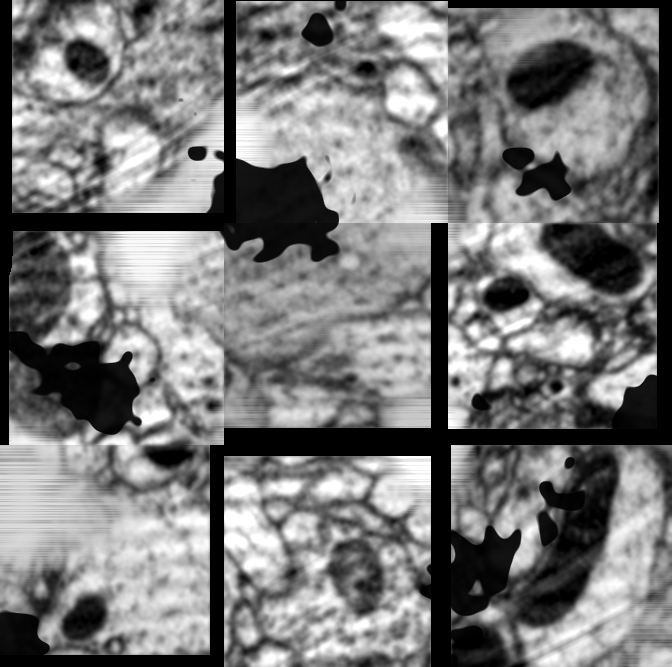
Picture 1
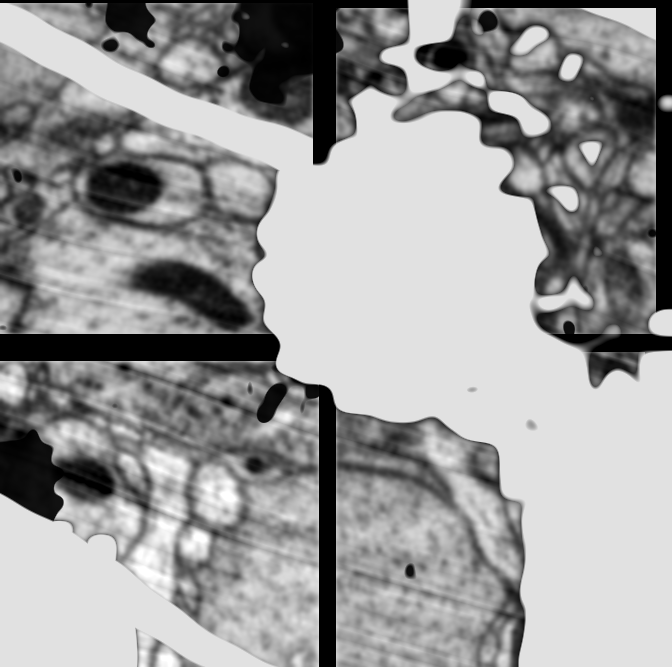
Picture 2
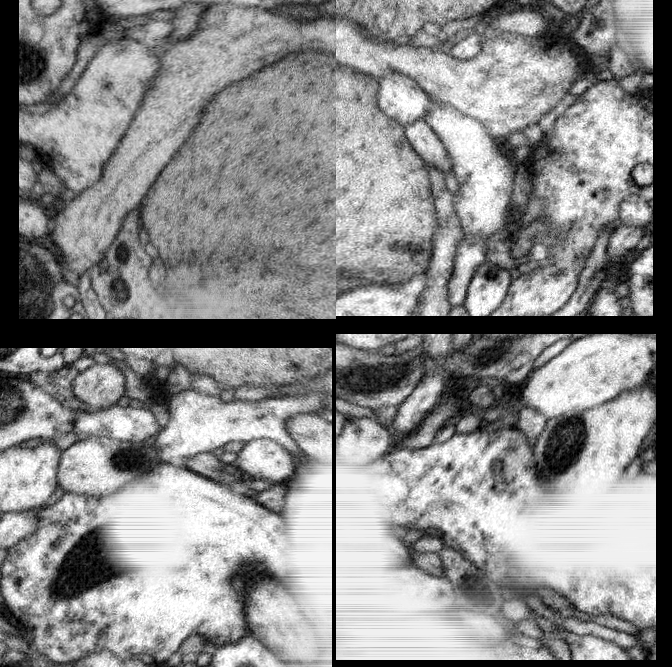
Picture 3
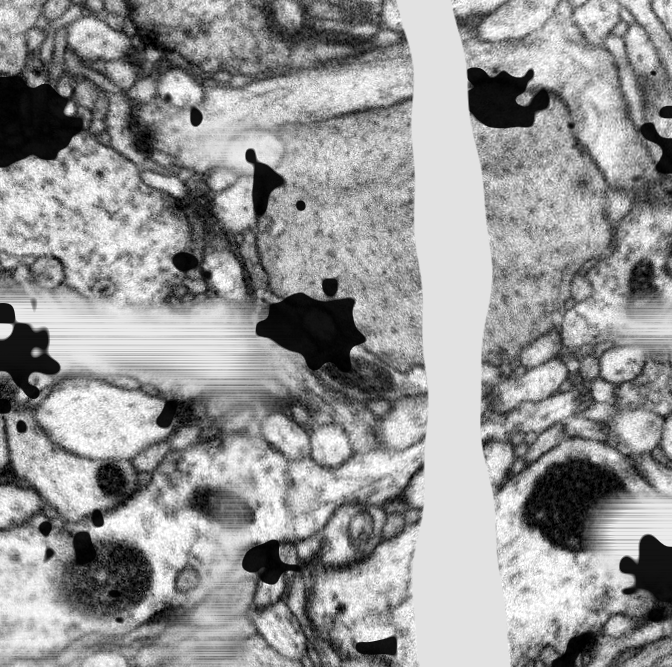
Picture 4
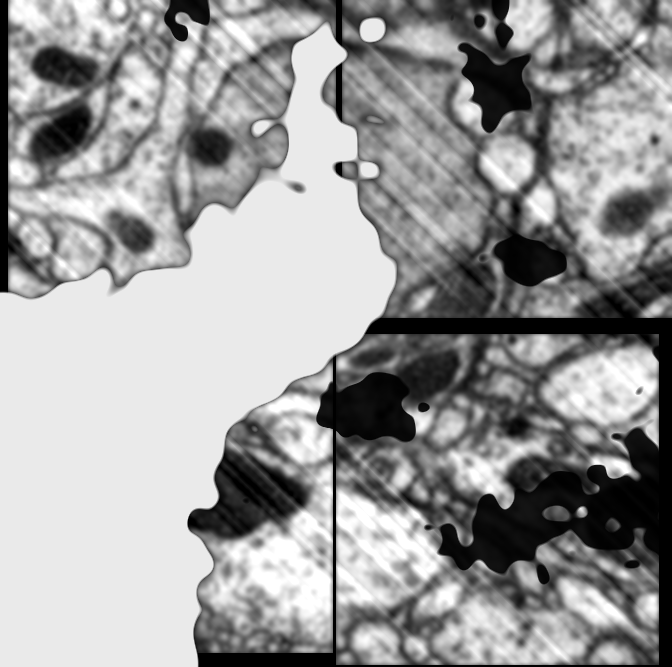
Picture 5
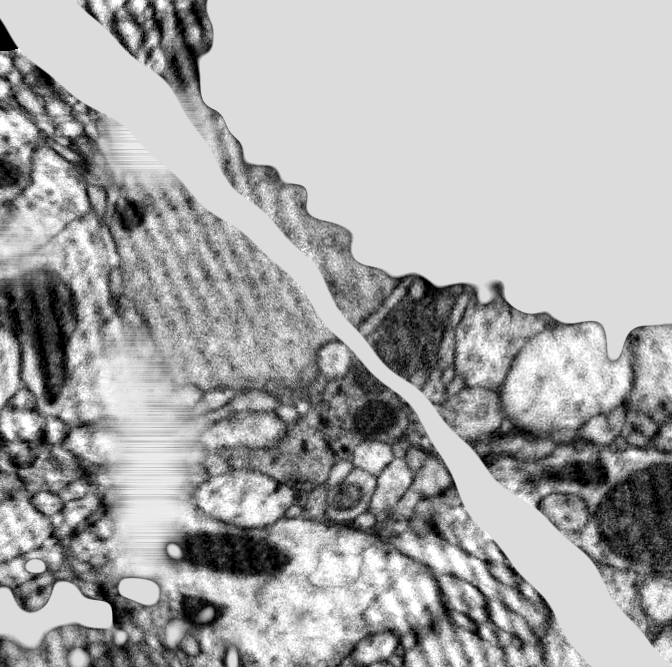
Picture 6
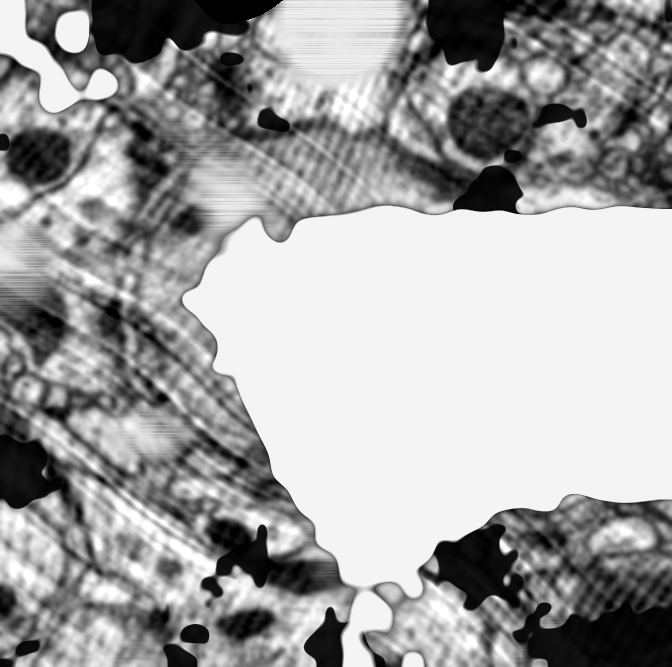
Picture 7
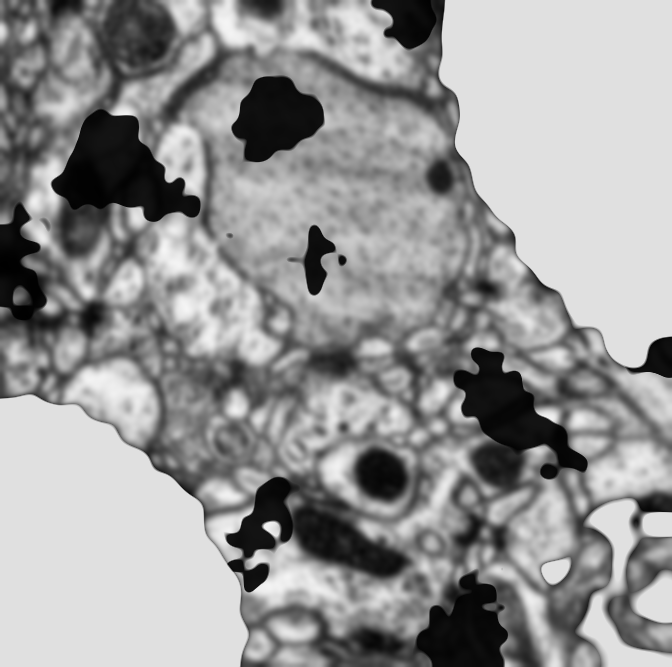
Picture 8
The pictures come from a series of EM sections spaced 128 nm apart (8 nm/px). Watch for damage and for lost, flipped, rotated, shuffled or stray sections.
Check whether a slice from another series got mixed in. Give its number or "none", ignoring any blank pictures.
none

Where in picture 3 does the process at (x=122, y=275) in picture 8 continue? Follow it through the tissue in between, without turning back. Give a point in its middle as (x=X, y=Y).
(x=490, y=287)

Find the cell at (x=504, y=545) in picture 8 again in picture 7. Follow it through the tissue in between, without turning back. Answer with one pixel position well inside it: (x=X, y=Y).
(x=83, y=654)

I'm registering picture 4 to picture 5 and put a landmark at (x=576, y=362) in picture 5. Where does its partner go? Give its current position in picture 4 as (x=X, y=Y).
(x=150, y=391)

